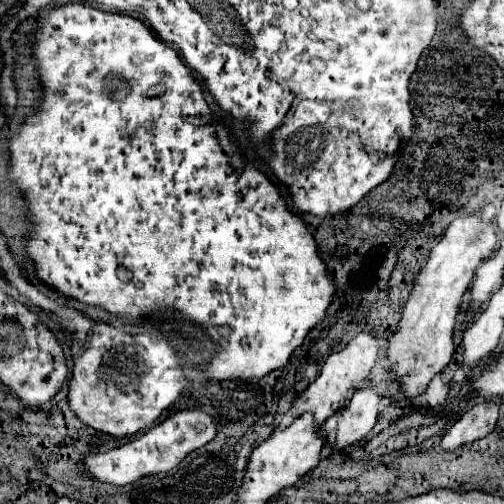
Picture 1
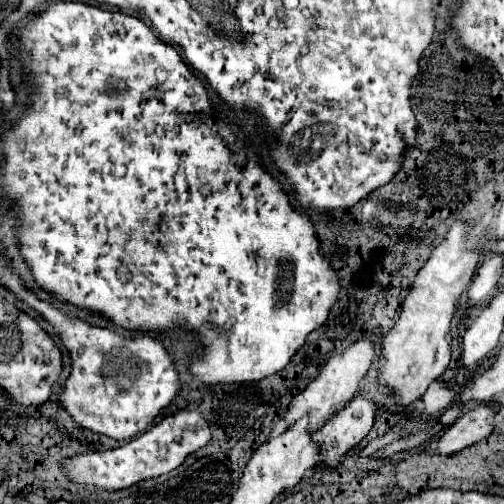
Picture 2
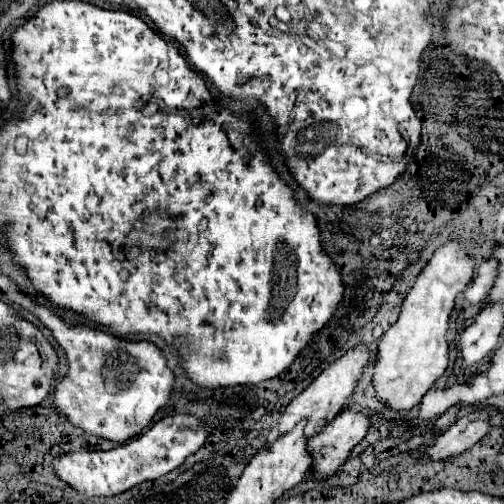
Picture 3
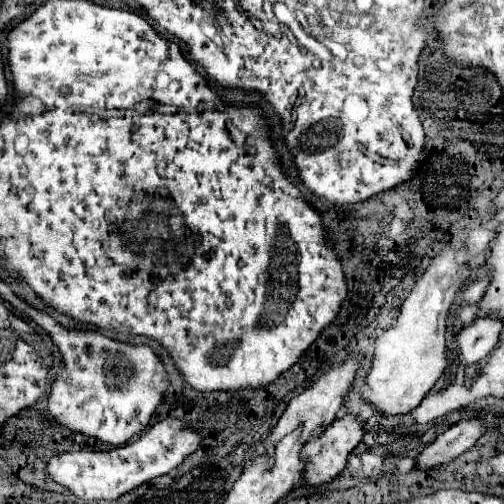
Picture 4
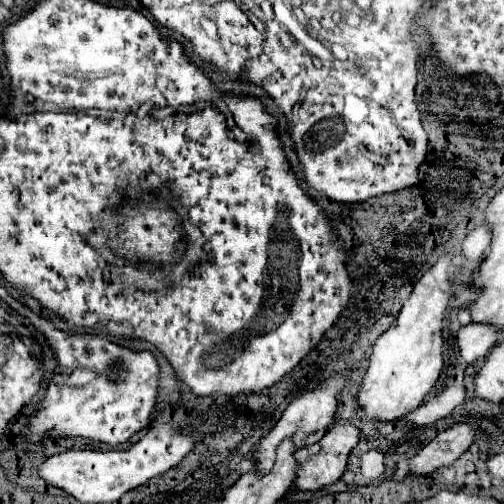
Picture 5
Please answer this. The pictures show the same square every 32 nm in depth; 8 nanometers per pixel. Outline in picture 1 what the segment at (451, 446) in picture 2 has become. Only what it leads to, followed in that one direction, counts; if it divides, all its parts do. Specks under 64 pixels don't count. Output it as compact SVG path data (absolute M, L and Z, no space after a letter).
M484 400L476 406L472 406L444 434L444 438L440 442L440 448L452 450L452 448L458 448L462 444L468 444L468 442L474 442L474 440L480 440L480 438L488 436L498 422L500 406L502 404L496 402L496 400Z

